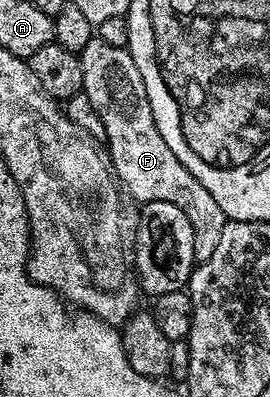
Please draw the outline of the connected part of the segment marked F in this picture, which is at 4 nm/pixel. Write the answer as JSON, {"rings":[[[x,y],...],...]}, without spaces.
{"rings":[[[94,35],[79,56],[83,67],[83,92],[87,99],[91,99],[95,115],[103,119],[103,141],[124,192],[138,203],[175,203],[175,207],[187,215],[193,228],[196,260],[203,262],[211,259],[223,236],[226,215],[219,203],[215,203],[211,191],[207,191],[207,187],[203,187],[203,183],[199,183],[199,179],[195,179],[195,175],[191,175],[191,171],[187,171],[187,167],[175,159],[175,151],[171,151],[163,135],[159,135],[155,115],[151,115],[151,103],[147,99],[143,75],[139,75],[139,67],[135,67],[135,59],[129,54],[128,48],[112,46]]]}

